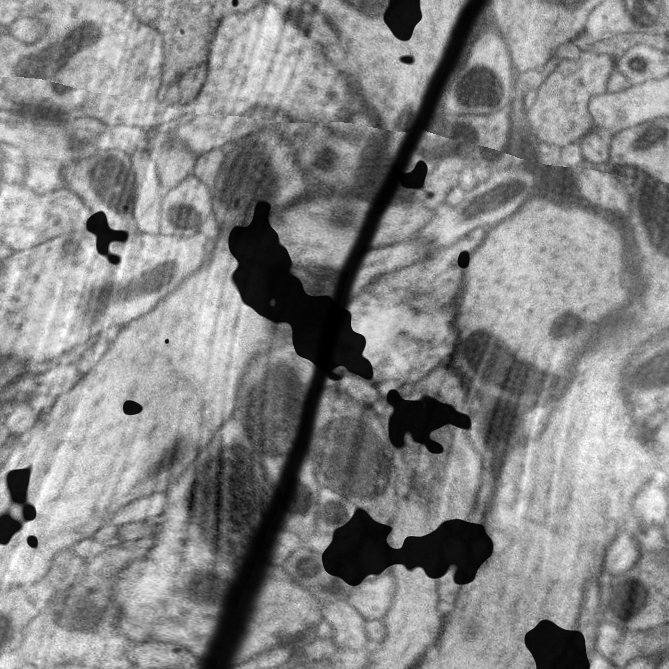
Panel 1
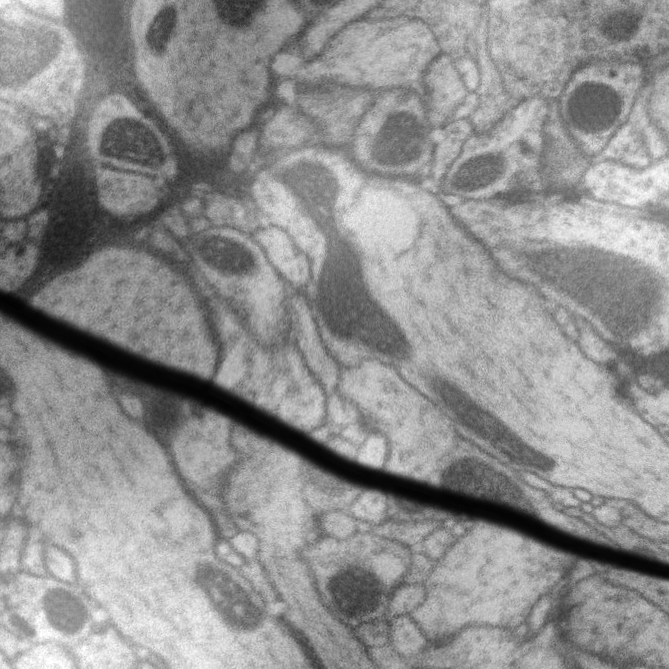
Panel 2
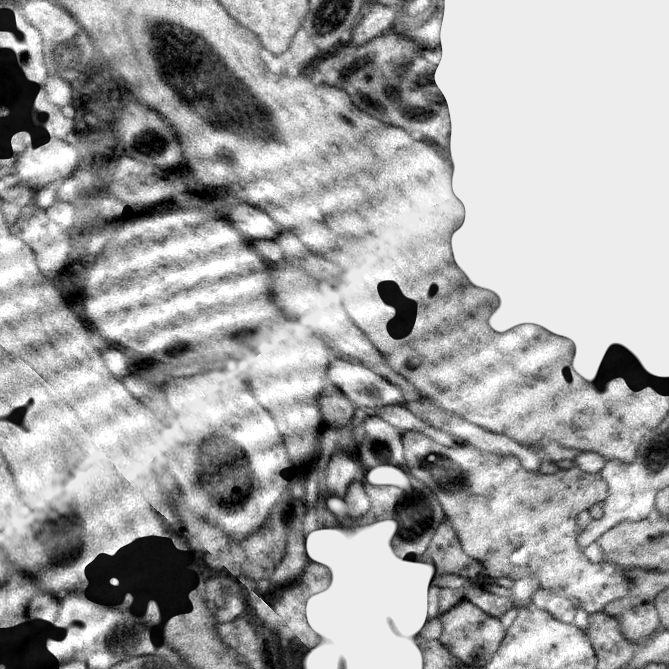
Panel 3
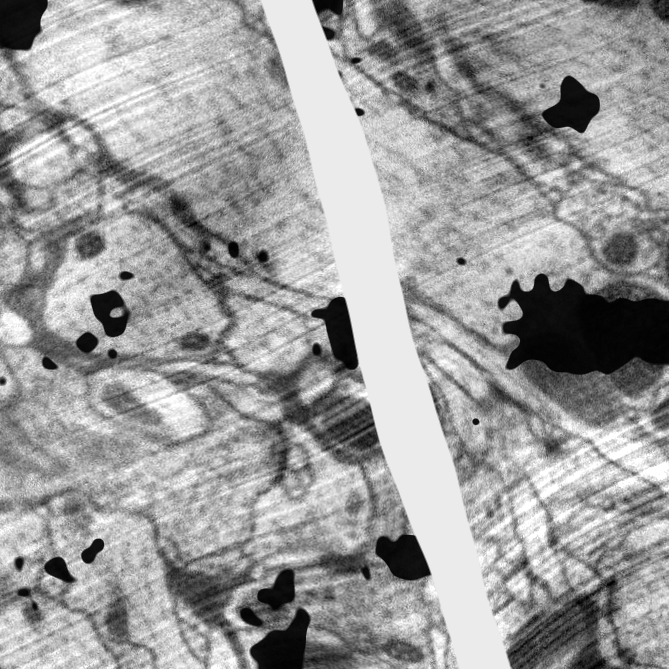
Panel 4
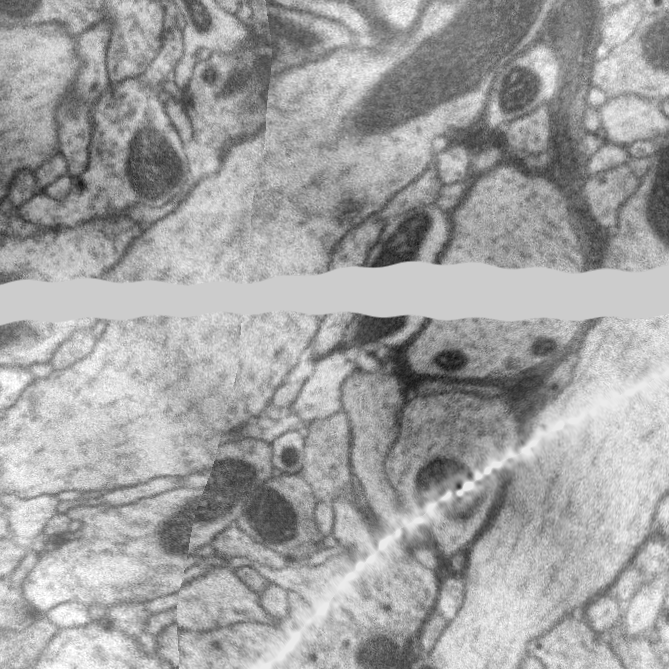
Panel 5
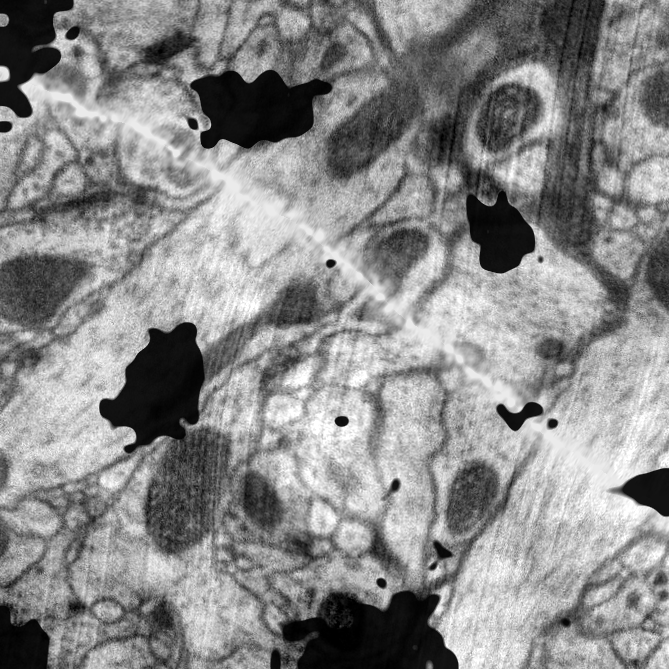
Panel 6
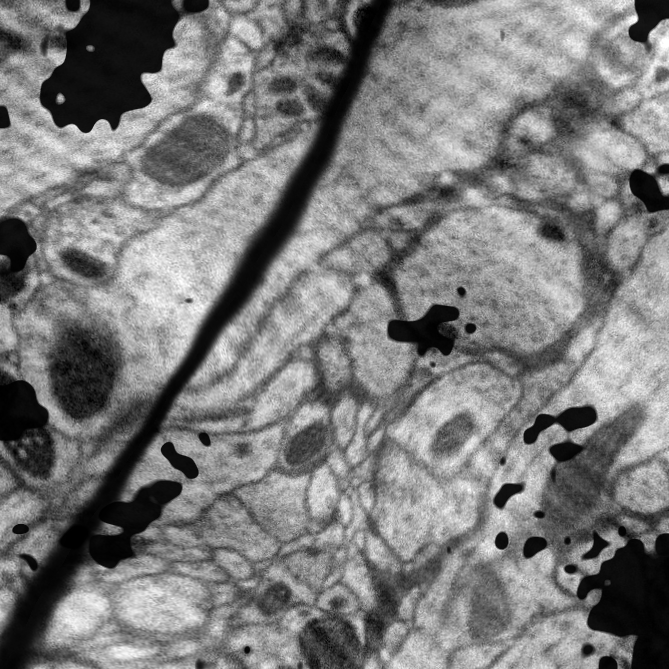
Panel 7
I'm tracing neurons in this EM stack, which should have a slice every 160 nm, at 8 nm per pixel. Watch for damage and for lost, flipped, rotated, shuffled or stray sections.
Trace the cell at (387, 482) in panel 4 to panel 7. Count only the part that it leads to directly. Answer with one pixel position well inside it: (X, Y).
(279, 502)

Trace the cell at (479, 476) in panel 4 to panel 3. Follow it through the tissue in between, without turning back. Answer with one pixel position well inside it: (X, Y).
(443, 555)

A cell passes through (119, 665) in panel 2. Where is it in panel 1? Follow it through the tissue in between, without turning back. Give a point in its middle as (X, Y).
(619, 644)

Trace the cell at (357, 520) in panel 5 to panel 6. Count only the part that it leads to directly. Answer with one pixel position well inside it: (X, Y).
(354, 536)

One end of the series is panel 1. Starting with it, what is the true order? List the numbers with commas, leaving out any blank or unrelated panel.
1, 2, 6, 5, 3, 7, 4

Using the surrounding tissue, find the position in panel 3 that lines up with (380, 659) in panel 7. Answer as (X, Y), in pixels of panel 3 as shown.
(259, 661)

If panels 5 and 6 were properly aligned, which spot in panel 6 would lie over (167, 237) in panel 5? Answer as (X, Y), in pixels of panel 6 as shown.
(187, 225)

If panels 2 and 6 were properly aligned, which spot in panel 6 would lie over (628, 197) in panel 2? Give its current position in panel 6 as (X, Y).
(47, 195)

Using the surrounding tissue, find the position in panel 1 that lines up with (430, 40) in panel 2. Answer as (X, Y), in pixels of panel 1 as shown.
(211, 38)

